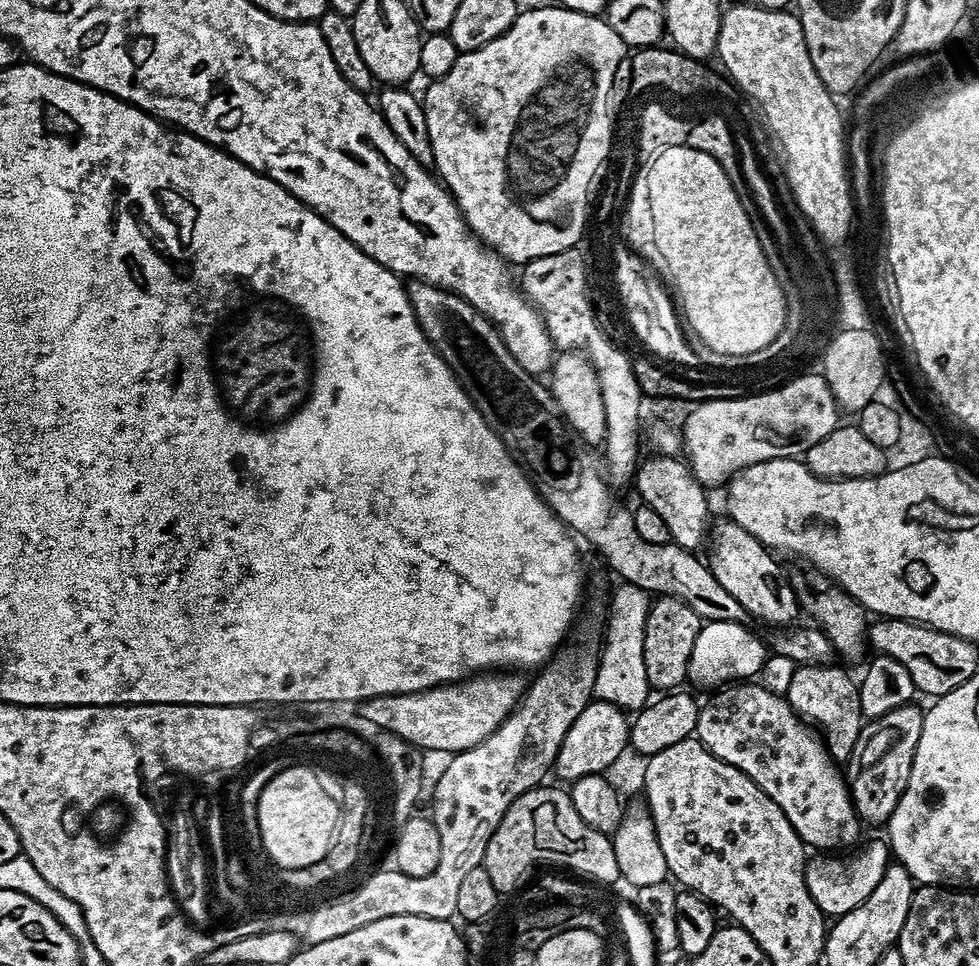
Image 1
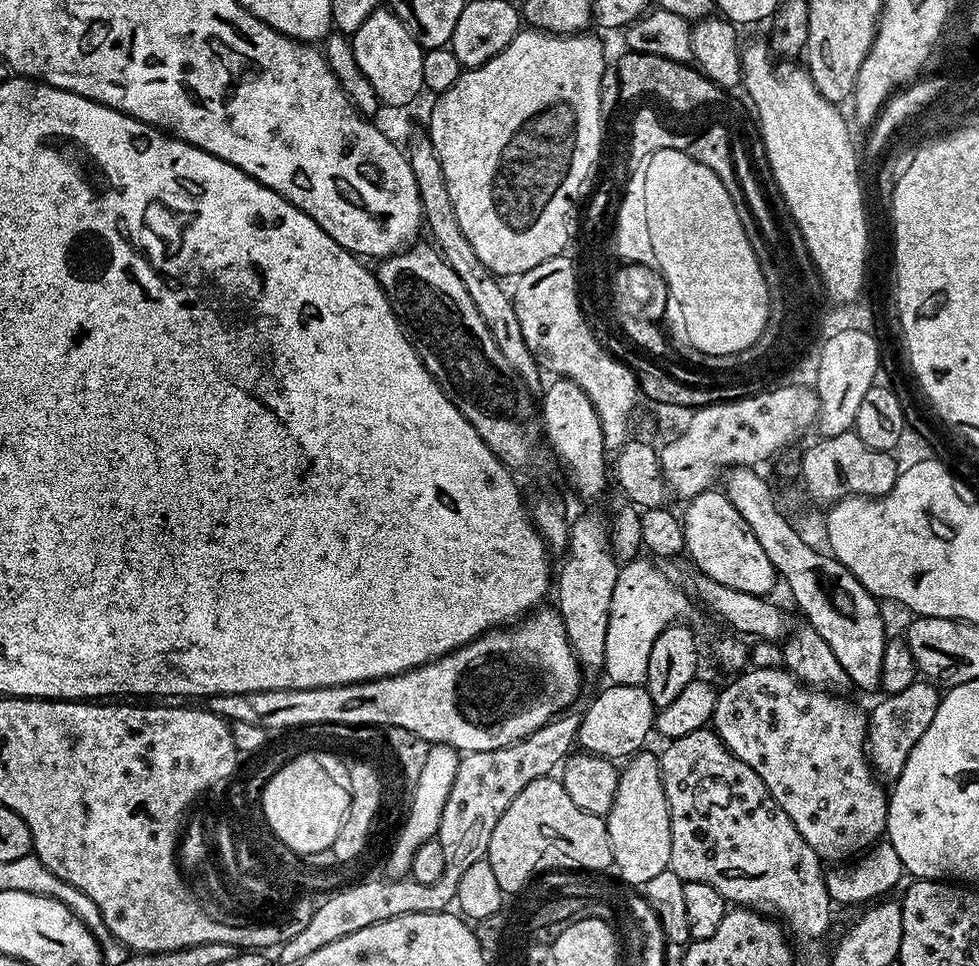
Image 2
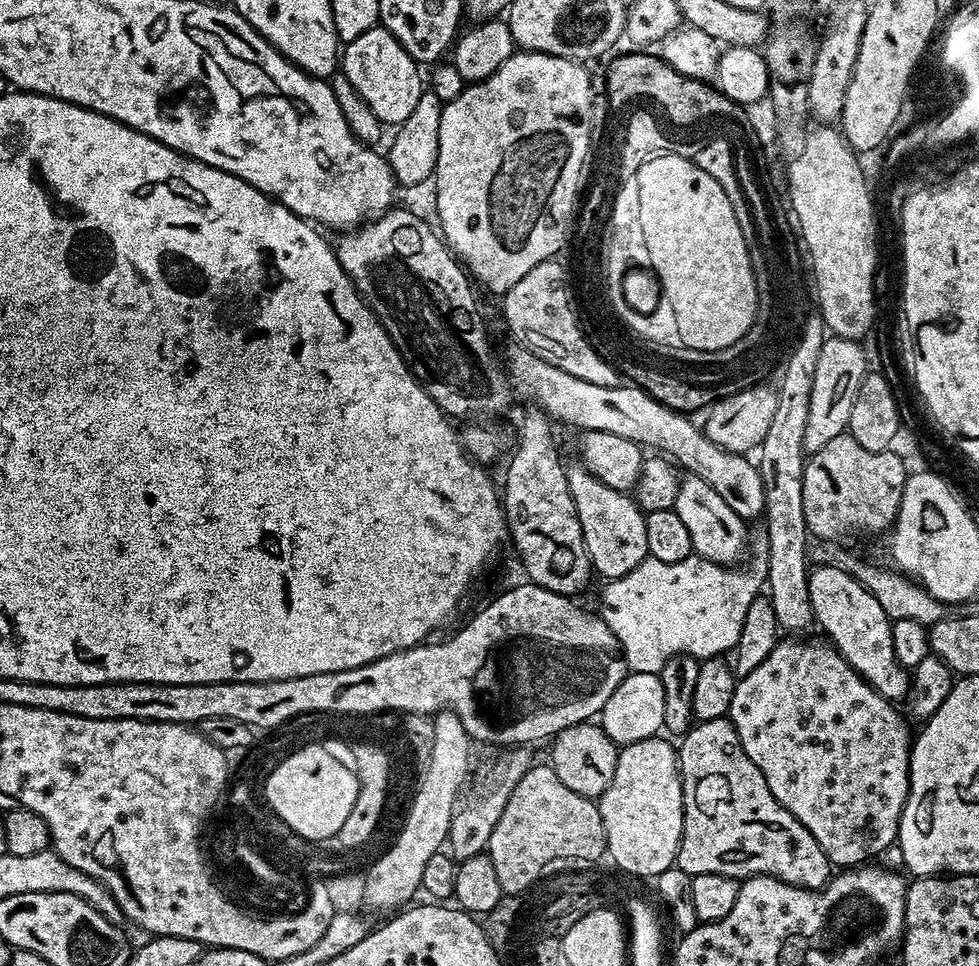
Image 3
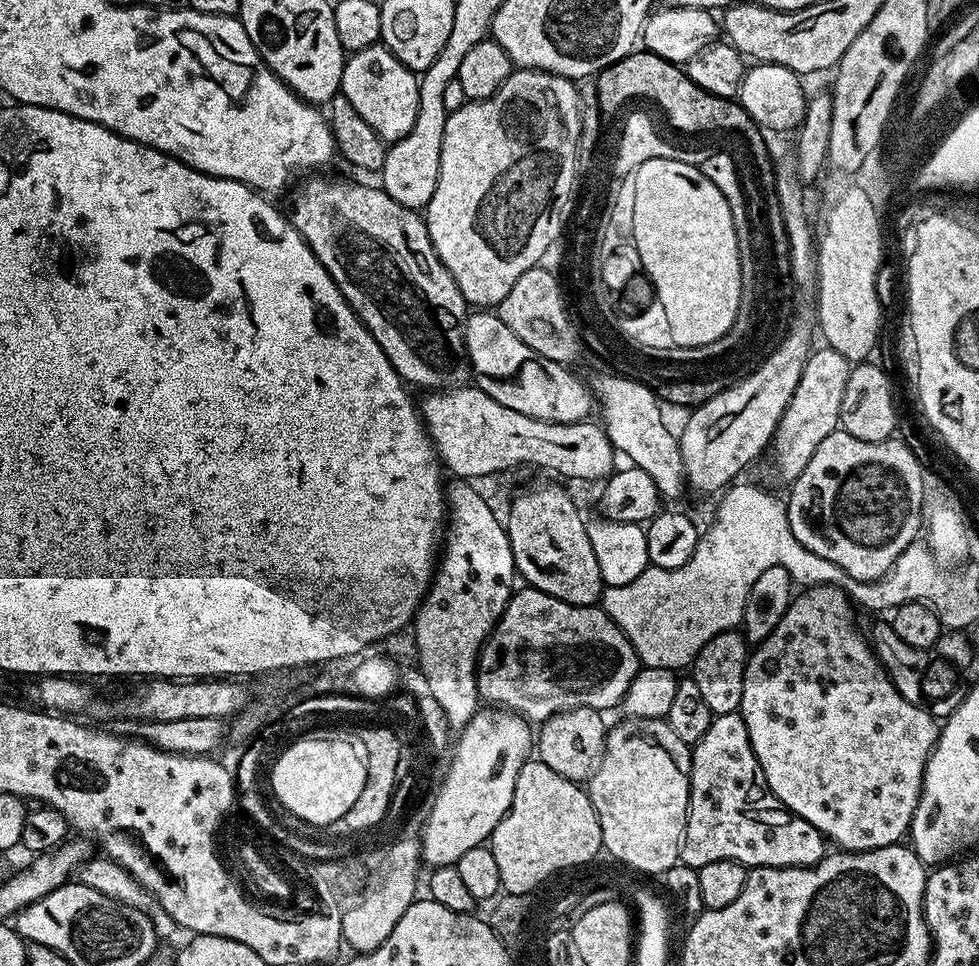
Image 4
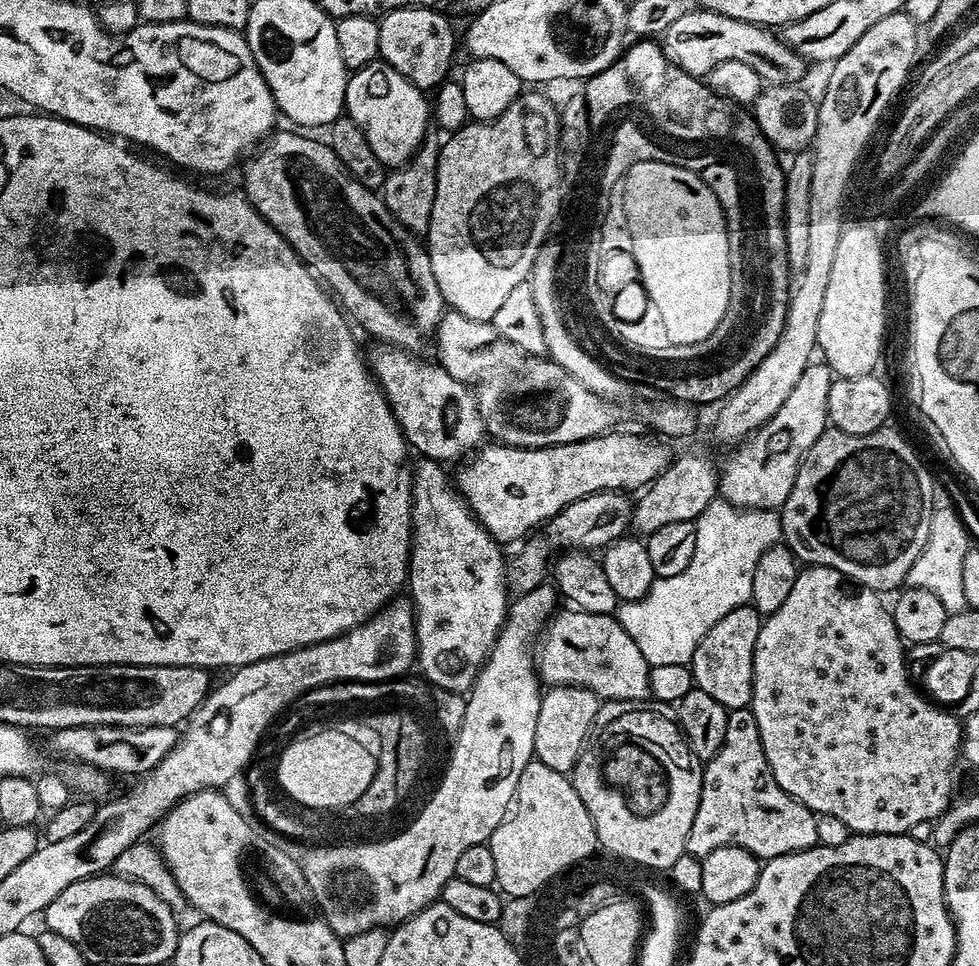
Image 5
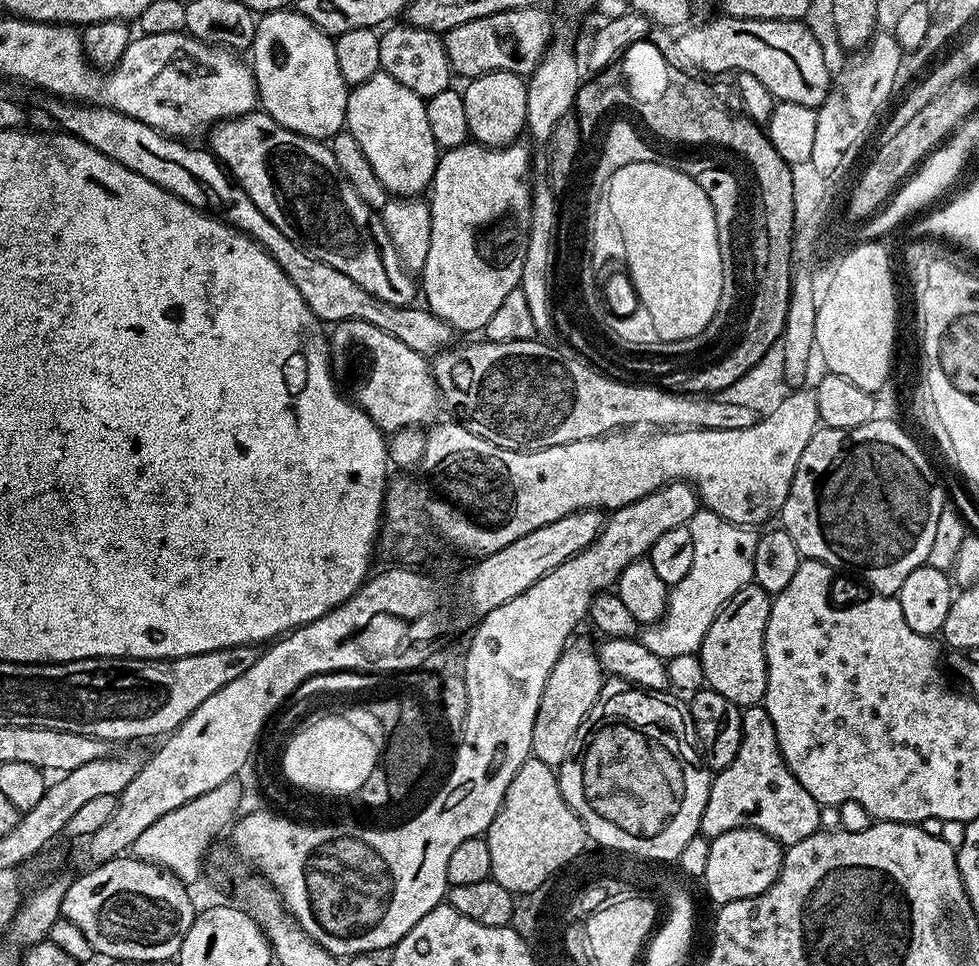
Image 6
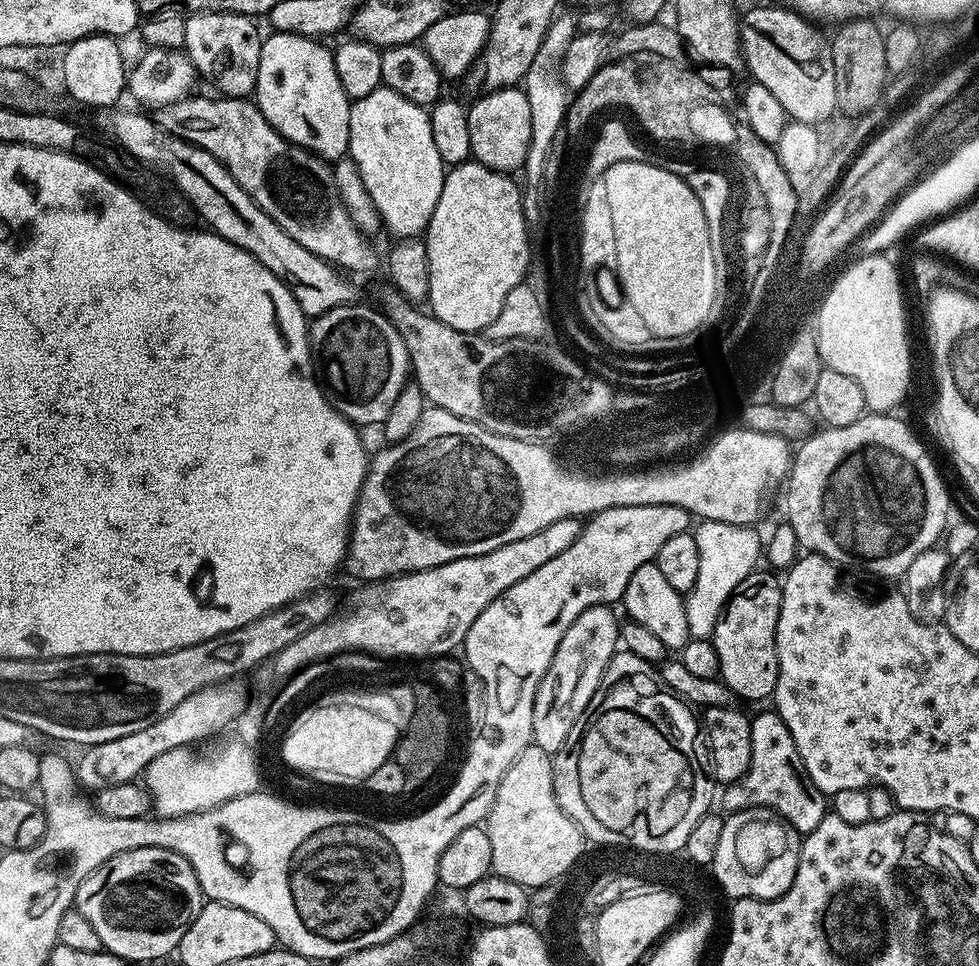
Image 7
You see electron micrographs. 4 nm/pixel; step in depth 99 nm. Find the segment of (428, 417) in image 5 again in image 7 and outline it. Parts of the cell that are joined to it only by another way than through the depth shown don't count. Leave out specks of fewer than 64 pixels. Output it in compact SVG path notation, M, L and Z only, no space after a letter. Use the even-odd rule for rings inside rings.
M357 302L338 306L334 310L326 310L326 314L315 317L308 329L308 342L312 346L312 362L314 371L324 389L324 397L342 413L346 419L357 426L363 424L383 425L386 414L390 414L390 406L401 403L404 383L410 380L408 351L404 339L398 334L396 327L384 317L383 311L375 307L363 308Z

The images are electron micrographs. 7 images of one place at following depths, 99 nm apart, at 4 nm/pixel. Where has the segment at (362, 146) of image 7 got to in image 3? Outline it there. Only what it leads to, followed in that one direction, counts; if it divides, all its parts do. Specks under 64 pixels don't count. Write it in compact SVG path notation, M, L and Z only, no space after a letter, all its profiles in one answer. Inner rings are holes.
M377 26L366 30L366 34L354 38L354 42L343 45L342 75L350 78L350 86L362 94L366 106L378 114L378 118L386 126L399 126L406 122L417 105L419 96L426 91L426 84L420 81L421 65L386 30Z

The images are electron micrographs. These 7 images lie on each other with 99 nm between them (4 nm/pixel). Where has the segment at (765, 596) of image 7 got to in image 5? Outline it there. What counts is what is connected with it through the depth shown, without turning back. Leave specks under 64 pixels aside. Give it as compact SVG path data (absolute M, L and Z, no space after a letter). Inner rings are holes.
M751 603L738 606L734 610L730 610L730 614L726 614L726 618L714 622L714 626L710 626L710 630L706 630L706 638L702 638L702 642L698 642L698 646L694 650L690 665L693 685L706 690L706 694L710 694L710 698L714 698L714 702L718 702L723 708L731 710L734 708L747 708L751 705L752 679L754 678L754 646L758 642L761 623L762 615Z

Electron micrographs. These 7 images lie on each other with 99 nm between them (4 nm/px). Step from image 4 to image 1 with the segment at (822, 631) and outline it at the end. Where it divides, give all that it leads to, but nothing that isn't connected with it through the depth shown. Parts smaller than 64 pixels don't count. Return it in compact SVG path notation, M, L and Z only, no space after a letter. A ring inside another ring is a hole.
M740 682L735 686L725 686L712 696L708 701L703 701L700 713L698 714L698 722L694 733L695 739L704 743L704 748L710 750L710 754L714 754L718 758L722 758L722 762L726 762L730 766L734 766L738 770L742 770L742 774L746 774L753 782L757 784L774 802L778 802L778 806L782 810L782 814L786 814L786 818L790 818L790 826L794 826L794 830L800 835L800 839L805 845L812 850L844 850L847 844L852 844L860 836L860 828L862 829L862 821L856 808L852 804L852 794L848 788L848 781L845 773L842 771L841 765L832 759L831 753L828 752L828 746L824 742L823 735L807 720L802 720L800 715L789 706L787 699L778 693L772 693L771 690L765 688L760 682ZM840 800L840 812L835 808L835 804ZM842 848L842 849L838 849Z

